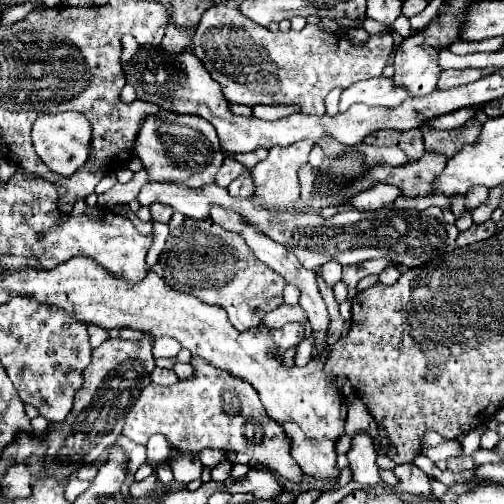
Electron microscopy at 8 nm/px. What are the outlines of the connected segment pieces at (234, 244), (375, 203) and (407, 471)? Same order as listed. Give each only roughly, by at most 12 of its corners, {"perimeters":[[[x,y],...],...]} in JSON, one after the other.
{"perimeters":[[[186,218],[164,280],[252,330],[284,280],[240,234]],[[378,182],[348,200],[356,210],[378,210],[400,196],[394,184]],[[400,464],[398,492],[430,496],[430,478],[414,464]]]}

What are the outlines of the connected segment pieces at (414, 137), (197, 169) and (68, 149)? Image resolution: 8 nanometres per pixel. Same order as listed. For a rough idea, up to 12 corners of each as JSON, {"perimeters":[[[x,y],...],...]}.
{"perimeters":[[[388,130],[384,144],[402,148],[410,160],[424,156],[422,130]],[[144,120],[134,154],[150,182],[202,188],[224,160],[212,124]],[[80,112],[38,116],[40,160],[74,174],[90,154],[92,126]]]}

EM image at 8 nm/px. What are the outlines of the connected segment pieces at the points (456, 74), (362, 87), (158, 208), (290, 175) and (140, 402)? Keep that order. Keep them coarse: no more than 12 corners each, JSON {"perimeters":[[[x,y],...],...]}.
{"perimeters":[[[502,68],[442,70],[436,88],[450,88],[478,80]],[[390,78],[352,84],[340,96],[338,110],[352,104],[398,106],[408,98]],[[152,204],[152,220],[168,224],[174,210],[168,204]],[[314,144],[272,148],[252,168],[254,202],[288,206],[300,196],[298,168]],[[190,360],[148,384],[122,436],[170,442],[168,460],[206,448],[247,453],[300,484],[290,438],[258,392]]]}

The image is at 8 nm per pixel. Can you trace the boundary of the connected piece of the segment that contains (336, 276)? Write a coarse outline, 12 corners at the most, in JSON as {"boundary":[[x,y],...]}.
{"boundary":[[338,262],[320,266],[320,274],[328,286],[340,280],[342,266]]}

